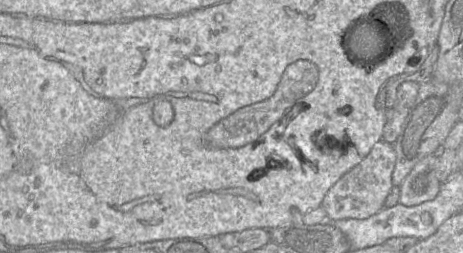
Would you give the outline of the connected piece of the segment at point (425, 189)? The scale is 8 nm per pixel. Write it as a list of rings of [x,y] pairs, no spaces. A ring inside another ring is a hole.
[[[436,155],[421,159],[400,185],[399,203],[415,206],[436,197],[441,183],[435,175]]]

